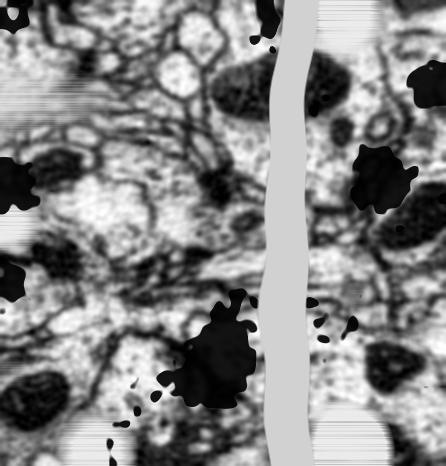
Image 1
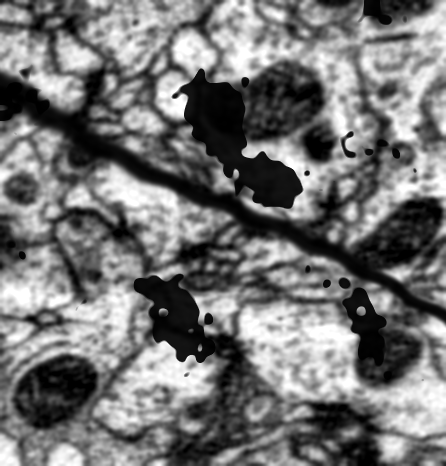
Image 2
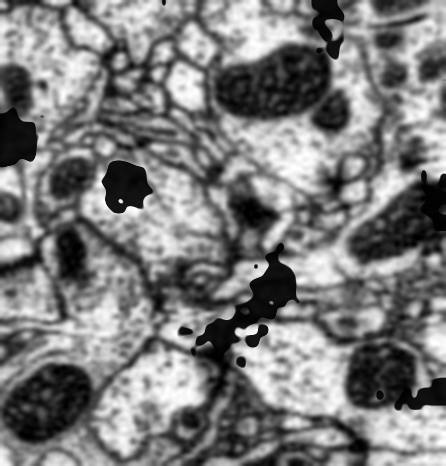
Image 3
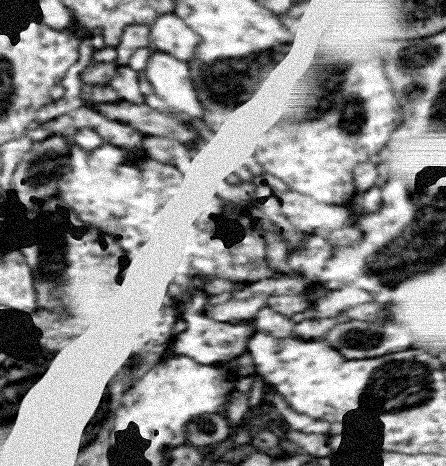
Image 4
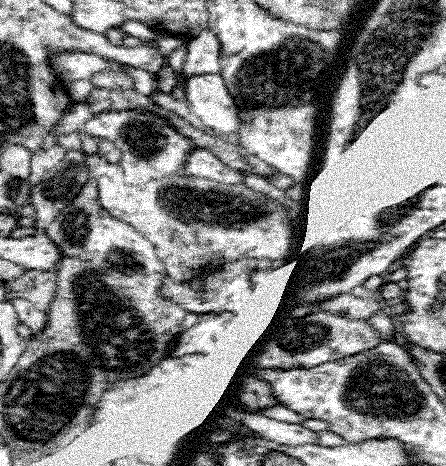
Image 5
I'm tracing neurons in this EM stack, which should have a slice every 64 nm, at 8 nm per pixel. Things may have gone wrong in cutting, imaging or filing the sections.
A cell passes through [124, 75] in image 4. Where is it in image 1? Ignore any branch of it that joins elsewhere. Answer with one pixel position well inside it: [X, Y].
[153, 101]

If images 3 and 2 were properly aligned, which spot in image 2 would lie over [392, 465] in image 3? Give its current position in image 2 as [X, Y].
[401, 449]

